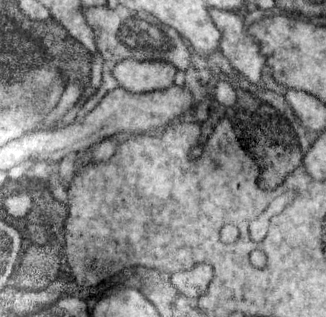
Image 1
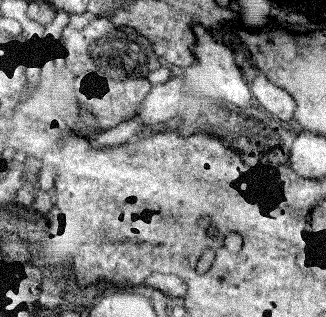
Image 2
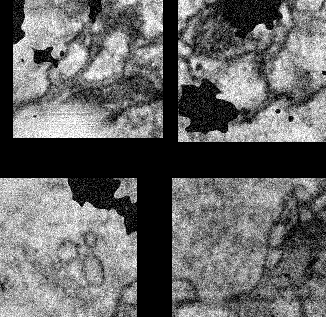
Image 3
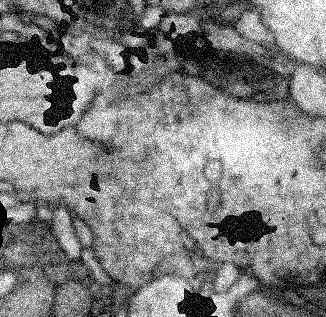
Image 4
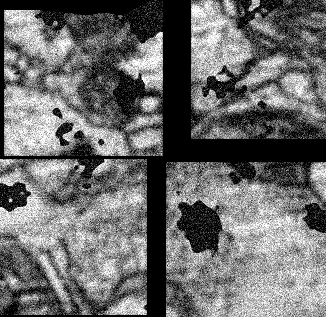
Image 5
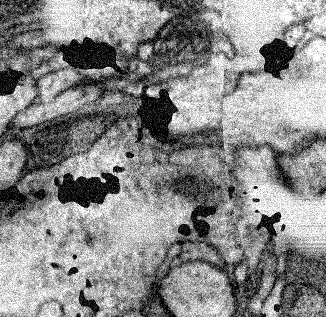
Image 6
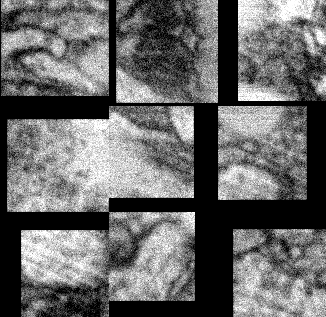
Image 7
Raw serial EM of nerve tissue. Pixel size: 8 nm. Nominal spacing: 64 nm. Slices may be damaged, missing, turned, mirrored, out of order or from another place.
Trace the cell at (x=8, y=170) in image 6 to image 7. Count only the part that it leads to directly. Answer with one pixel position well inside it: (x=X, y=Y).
(x=189, y=123)

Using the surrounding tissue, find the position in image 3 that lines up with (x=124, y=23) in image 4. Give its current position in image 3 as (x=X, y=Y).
(x=202, y=47)

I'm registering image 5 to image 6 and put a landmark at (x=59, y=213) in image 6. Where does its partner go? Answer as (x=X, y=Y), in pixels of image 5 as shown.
(x=282, y=235)

